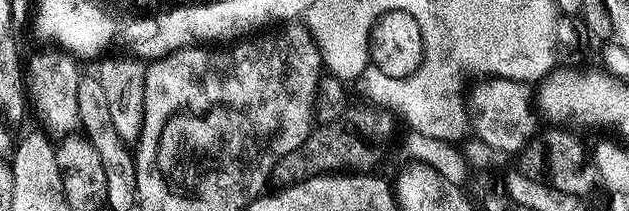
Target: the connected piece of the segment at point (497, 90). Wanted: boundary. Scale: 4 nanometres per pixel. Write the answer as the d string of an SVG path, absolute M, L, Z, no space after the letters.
M494 76L484 77L482 80L479 80L479 83L476 84L475 87L470 87L469 93L465 98L467 104L467 117L469 119L470 129L473 131L475 129L474 137L487 145L493 152L498 152L499 150L503 154L511 154L511 156L518 155L519 151L523 149L524 146L527 145L528 142L531 141L532 138L536 137L537 129L535 130L535 118L537 122L537 116L533 107L533 90L528 83L525 82L514 82L512 78L496 78Z

